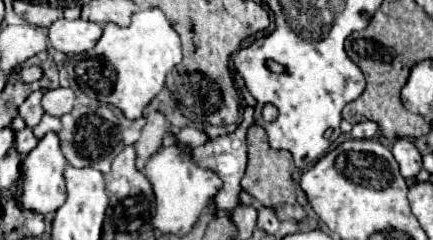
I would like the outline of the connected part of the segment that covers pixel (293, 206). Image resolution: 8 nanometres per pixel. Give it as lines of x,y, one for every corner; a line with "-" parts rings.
251,125
247,131
247,143
249,143
249,163
247,163
247,171
245,177
241,179
241,187
255,197
257,201
261,201
265,207
275,209
279,221
303,221
305,211
301,205
297,205
295,201
295,187
291,181
291,153
287,151
275,151
269,147
267,143
267,131
259,125

